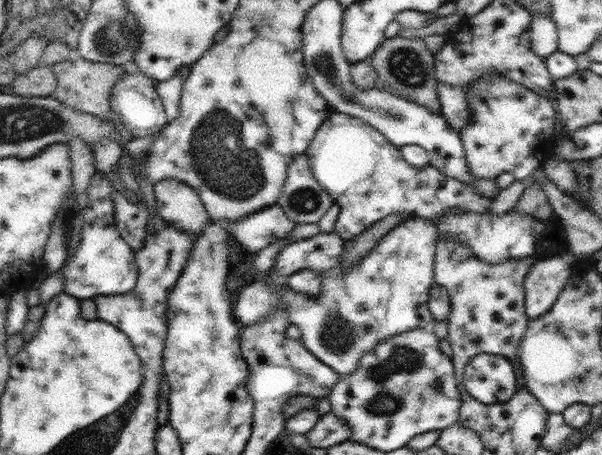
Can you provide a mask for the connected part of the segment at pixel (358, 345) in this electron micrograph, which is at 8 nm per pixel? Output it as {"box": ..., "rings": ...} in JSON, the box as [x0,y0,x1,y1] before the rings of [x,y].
{"box":[285,217,437,375],"rings":[[[407,217],[395,229],[391,229],[361,263],[353,265],[349,275],[341,275],[339,265],[333,271],[327,271],[327,275],[323,275],[323,285],[321,285],[323,295],[317,301],[309,301],[287,287],[285,301],[287,301],[289,321],[291,325],[299,327],[303,347],[311,351],[311,355],[315,355],[321,363],[331,367],[335,373],[343,375],[343,373],[353,373],[361,355],[365,351],[371,351],[379,341],[403,333],[407,329],[431,327],[435,319],[429,313],[429,291],[435,283],[433,277],[435,247],[437,247],[435,221]]]}

